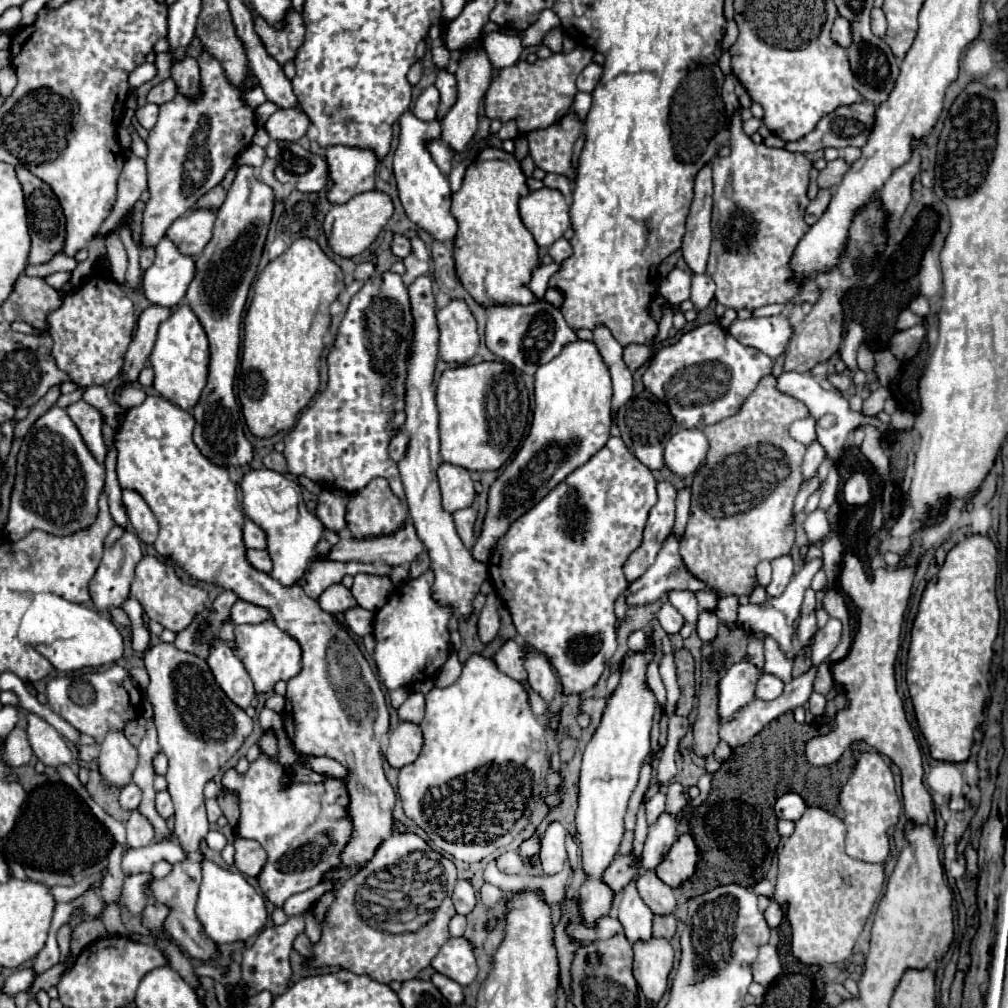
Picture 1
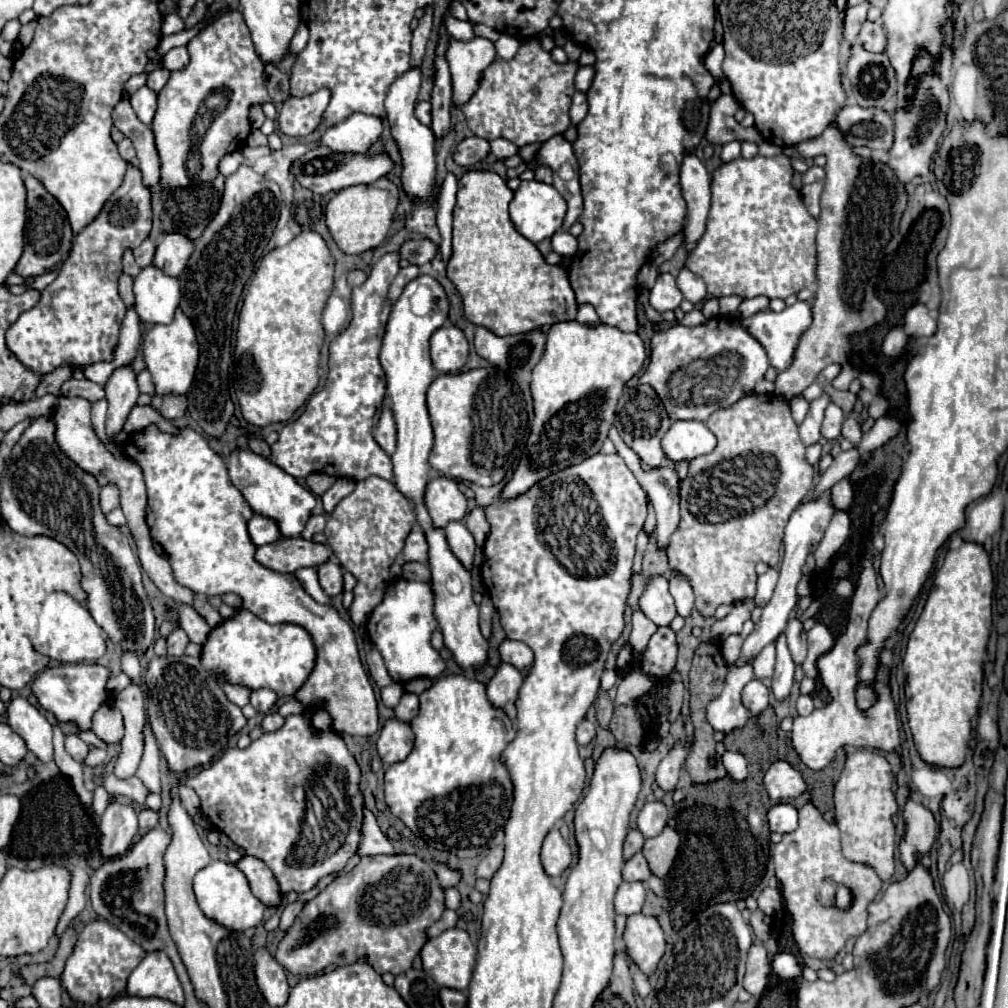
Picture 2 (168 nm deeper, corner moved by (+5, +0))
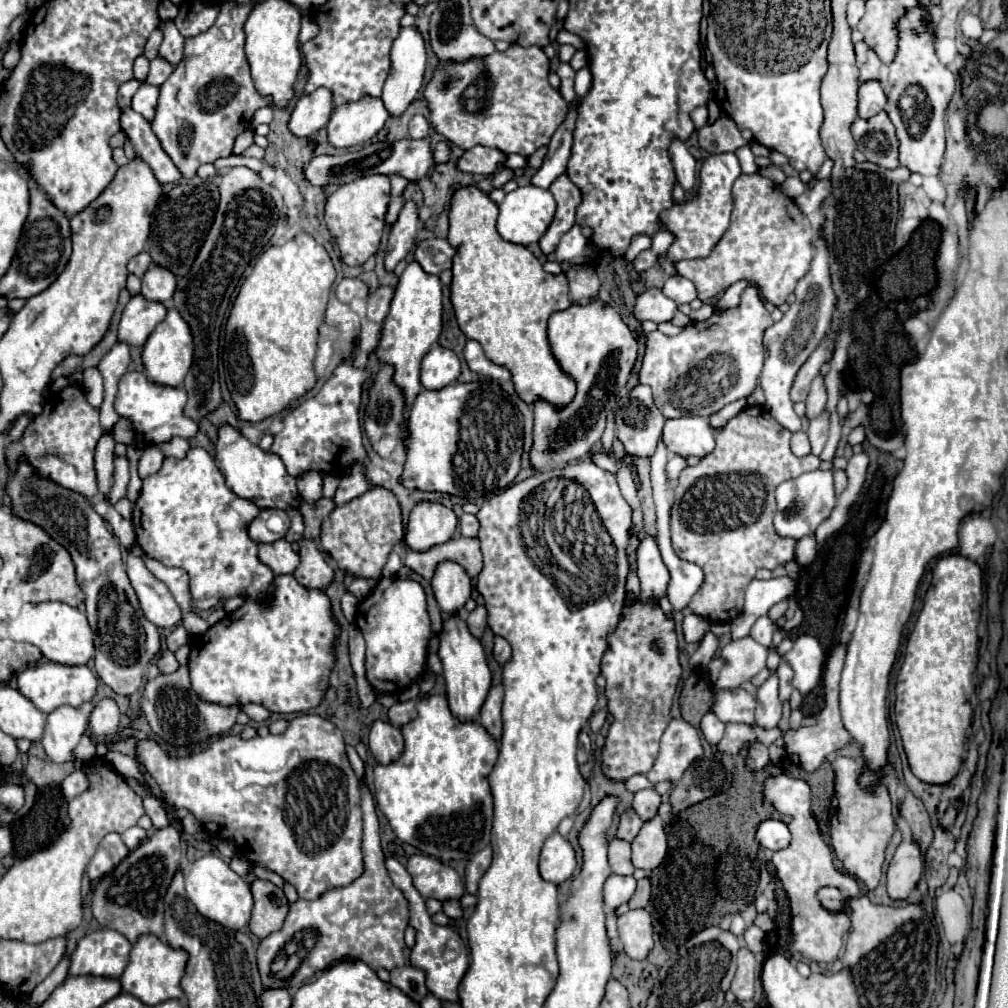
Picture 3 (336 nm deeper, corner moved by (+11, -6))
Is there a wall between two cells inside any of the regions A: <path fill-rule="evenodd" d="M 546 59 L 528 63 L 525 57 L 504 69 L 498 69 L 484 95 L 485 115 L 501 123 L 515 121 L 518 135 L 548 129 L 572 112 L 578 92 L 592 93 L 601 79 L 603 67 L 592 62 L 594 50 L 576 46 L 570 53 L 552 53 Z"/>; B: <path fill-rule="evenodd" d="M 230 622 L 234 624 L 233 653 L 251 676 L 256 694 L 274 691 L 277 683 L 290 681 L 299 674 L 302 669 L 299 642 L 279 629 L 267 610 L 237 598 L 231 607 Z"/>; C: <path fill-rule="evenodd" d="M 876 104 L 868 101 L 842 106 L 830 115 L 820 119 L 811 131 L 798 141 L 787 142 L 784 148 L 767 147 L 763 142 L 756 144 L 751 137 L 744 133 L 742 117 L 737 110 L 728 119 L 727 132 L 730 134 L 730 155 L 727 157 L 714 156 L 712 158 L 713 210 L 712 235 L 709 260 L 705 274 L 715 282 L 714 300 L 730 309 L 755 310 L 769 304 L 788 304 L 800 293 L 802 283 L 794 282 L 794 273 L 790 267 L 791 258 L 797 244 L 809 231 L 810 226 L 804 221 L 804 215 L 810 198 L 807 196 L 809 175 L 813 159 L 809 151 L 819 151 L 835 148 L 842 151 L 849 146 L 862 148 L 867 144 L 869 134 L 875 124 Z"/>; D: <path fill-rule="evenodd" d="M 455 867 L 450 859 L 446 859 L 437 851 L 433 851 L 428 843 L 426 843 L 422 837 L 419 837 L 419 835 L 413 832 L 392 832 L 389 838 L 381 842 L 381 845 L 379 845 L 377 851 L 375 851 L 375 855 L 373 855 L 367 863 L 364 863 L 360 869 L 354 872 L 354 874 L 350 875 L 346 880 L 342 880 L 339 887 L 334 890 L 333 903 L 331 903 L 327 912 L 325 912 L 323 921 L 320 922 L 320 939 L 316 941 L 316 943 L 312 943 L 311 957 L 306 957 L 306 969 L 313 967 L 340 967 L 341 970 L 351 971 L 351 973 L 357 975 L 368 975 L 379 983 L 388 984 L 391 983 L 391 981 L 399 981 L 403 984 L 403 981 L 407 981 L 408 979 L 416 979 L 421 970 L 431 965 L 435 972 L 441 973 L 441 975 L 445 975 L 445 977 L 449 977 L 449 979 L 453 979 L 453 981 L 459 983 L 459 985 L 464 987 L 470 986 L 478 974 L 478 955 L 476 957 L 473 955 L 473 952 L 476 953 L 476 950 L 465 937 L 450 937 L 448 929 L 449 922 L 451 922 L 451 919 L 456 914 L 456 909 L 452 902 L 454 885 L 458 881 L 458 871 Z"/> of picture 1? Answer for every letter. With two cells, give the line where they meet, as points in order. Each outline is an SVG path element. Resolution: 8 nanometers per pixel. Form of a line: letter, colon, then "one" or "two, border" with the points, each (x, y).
A: two, border (591, 61), (576, 78), (575, 87), (578, 91)
B: two, border (269, 617), (267, 620), (256, 623), (249, 622), (234, 625)
C: two, border (783, 148), (796, 151), (808, 155)
D: two, border (450, 938), (438, 949), (430, 964)

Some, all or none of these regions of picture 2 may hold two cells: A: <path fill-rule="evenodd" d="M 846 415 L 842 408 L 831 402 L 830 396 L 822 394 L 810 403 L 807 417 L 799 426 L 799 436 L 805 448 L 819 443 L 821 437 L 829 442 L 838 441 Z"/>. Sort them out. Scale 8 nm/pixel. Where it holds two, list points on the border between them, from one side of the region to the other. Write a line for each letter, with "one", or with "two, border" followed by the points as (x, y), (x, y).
A: two, border (830, 401), (823, 410), (820, 425), (821, 436)

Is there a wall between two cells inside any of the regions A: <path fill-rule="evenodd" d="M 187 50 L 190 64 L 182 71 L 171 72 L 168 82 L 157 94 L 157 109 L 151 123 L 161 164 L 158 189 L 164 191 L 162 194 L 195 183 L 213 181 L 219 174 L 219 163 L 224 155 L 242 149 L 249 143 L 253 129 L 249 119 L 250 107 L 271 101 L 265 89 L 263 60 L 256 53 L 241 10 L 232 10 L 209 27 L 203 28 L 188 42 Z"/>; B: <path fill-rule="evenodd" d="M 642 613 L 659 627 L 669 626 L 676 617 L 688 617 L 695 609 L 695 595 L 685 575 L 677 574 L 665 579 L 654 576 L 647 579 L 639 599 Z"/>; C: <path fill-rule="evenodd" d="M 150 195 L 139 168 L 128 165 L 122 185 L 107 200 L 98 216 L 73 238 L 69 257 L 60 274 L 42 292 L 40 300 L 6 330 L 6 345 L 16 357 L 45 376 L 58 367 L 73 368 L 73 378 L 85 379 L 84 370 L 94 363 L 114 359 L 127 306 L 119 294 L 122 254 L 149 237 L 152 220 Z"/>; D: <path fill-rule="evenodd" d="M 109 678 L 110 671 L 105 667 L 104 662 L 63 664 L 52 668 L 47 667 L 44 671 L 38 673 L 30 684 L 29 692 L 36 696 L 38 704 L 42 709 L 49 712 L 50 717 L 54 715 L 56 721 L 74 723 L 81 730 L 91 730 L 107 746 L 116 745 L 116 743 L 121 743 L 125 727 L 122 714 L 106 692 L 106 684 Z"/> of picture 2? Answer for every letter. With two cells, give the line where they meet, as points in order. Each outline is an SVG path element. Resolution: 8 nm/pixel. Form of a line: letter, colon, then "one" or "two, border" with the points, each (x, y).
A: one
B: two, border (669, 579), (668, 591), (674, 601), (677, 614)
C: one
D: two, border (111, 701), (106, 701), (92, 715), (91, 729)

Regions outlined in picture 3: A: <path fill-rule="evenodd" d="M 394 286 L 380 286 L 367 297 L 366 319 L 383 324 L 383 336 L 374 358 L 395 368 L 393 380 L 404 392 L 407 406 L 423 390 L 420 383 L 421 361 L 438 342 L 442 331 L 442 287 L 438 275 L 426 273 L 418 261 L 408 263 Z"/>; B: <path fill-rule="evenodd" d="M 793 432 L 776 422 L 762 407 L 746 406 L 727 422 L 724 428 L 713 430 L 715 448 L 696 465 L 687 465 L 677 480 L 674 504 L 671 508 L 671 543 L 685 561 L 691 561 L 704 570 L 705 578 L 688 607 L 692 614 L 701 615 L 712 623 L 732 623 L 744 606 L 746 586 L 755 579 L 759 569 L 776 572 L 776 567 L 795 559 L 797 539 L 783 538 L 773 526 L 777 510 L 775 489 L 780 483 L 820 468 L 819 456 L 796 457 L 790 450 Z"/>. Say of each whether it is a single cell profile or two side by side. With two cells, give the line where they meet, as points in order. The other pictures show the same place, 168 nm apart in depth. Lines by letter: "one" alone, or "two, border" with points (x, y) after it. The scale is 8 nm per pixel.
A: two, border (394, 285), (393, 295), (387, 314), (382, 321), (383, 323)
B: one

